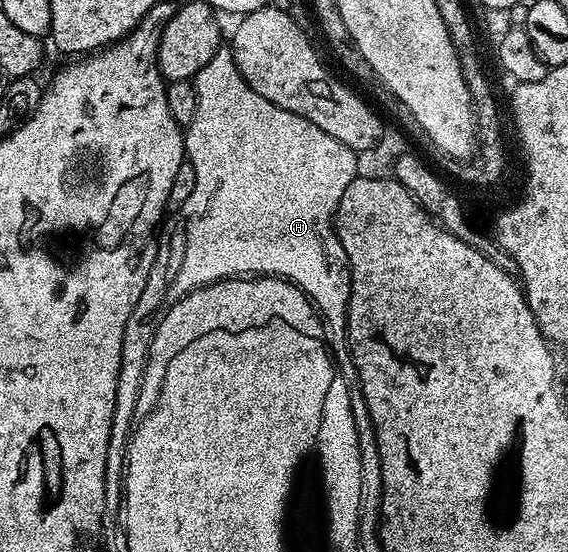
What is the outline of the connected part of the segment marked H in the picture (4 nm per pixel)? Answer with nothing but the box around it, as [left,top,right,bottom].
[107,51,360,473]

